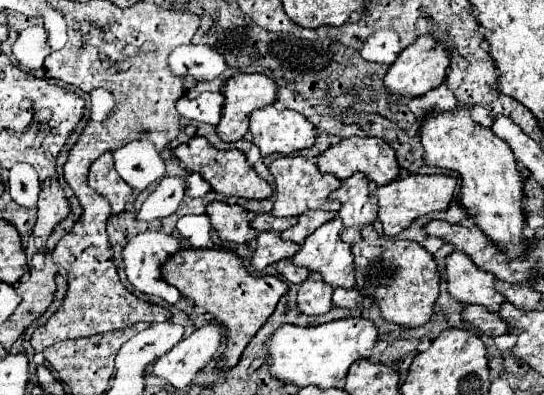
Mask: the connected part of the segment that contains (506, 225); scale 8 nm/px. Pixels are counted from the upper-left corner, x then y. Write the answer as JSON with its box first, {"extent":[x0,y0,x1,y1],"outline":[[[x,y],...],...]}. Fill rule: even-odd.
{"extent":[419,107,525,257],"outline":[[[455,107],[453,111],[445,111],[445,113],[431,113],[425,115],[421,119],[421,129],[419,129],[421,141],[423,141],[423,157],[425,163],[431,167],[447,167],[455,173],[459,173],[461,177],[461,205],[467,209],[467,213],[475,219],[477,227],[489,237],[493,239],[493,243],[497,243],[509,257],[511,255],[519,255],[521,251],[525,251],[525,239],[523,239],[523,223],[525,223],[525,211],[521,205],[523,199],[523,177],[517,171],[517,163],[513,157],[513,151],[509,151],[509,145],[505,141],[501,141],[491,129],[481,127],[479,123],[475,123],[471,119],[469,109],[465,107]]]}

